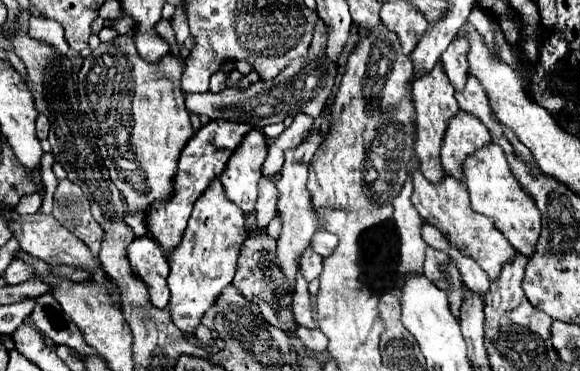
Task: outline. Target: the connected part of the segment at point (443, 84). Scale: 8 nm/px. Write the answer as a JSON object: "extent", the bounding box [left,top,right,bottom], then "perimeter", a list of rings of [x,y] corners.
{"extent":[412,60,458,180],"perimeter":[[[438,60],[436,66],[430,72],[424,72],[422,76],[412,82],[412,96],[414,96],[414,108],[416,108],[416,156],[420,160],[420,170],[428,180],[440,180],[444,176],[442,164],[440,164],[440,142],[444,138],[446,122],[458,112],[458,104],[454,100],[454,86],[448,80],[442,62]]]}

